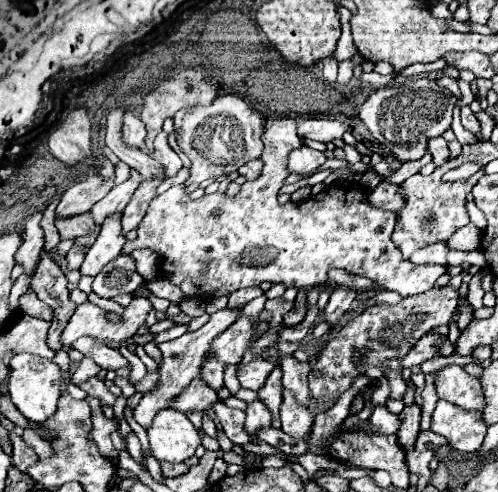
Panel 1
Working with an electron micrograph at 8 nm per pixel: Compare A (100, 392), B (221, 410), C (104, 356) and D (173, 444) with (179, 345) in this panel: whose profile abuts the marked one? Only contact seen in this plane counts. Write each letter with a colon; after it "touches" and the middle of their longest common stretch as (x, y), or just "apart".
A: apart
B: apart
C: apart
D: touches (155, 415)

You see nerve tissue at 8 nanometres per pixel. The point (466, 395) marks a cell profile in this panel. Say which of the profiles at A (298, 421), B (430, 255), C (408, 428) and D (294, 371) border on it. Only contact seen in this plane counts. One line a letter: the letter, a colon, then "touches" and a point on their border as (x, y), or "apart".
A: apart
B: apart
C: apart
D: apart

